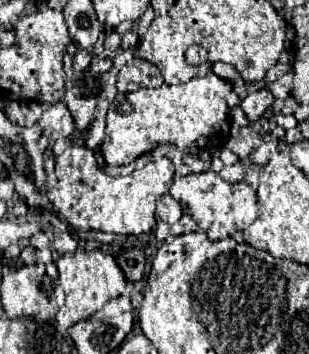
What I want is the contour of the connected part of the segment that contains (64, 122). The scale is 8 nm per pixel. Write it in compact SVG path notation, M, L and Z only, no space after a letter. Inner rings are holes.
M61 101L45 107L45 111L39 117L39 125L43 129L43 135L49 141L57 141L61 137L67 137L73 131L71 115L69 115L65 103L61 103Z

